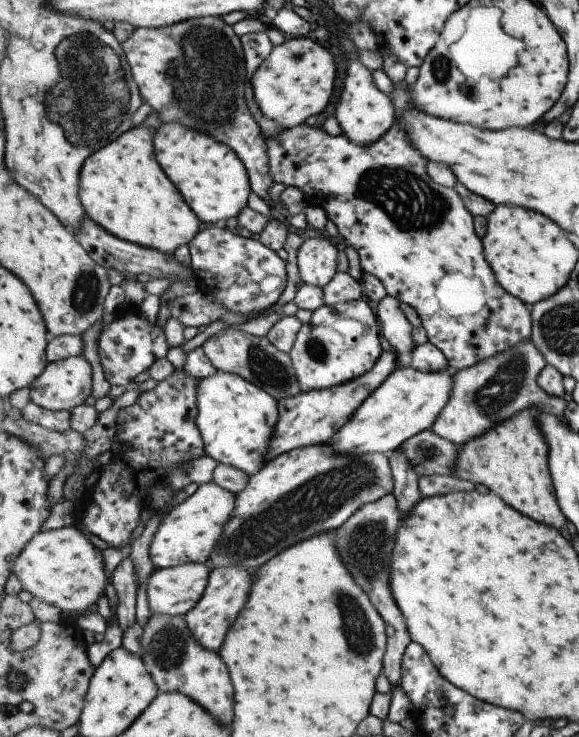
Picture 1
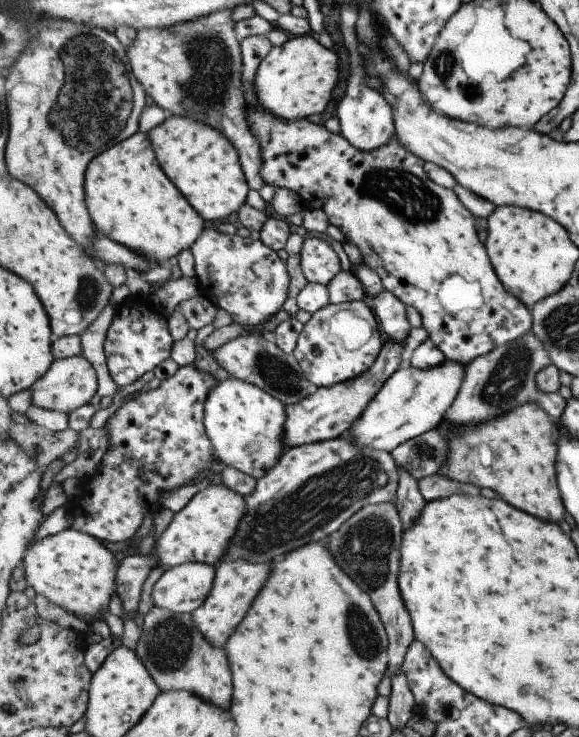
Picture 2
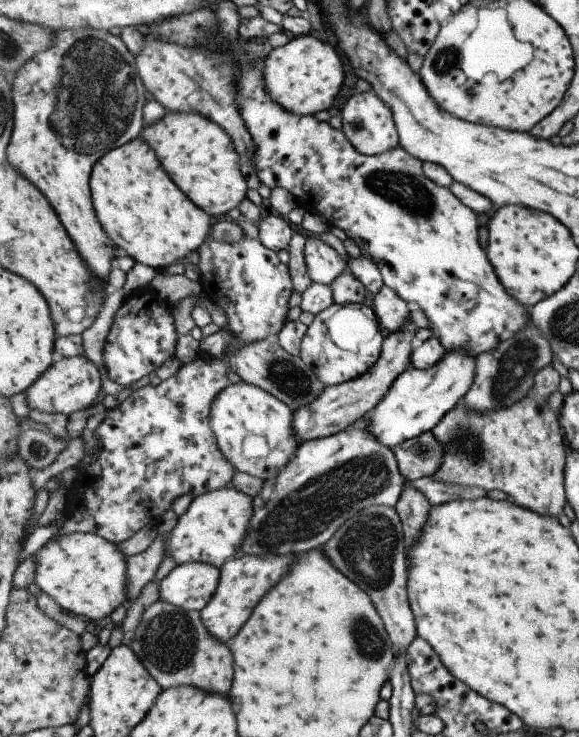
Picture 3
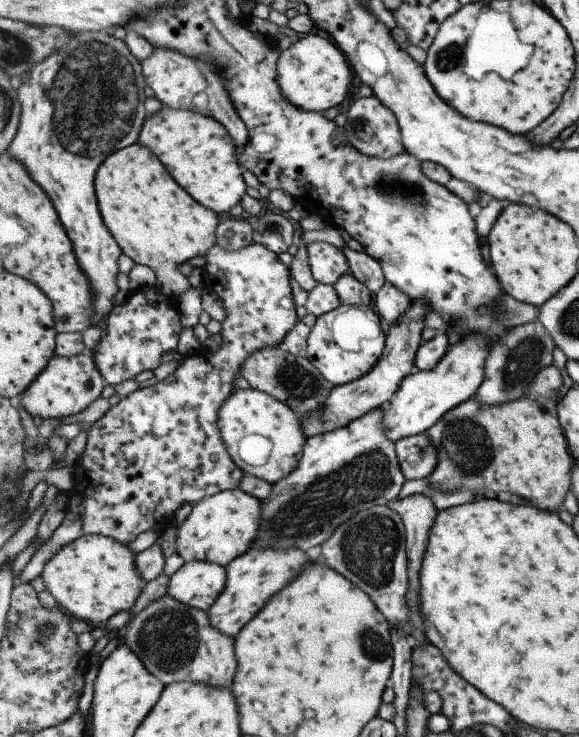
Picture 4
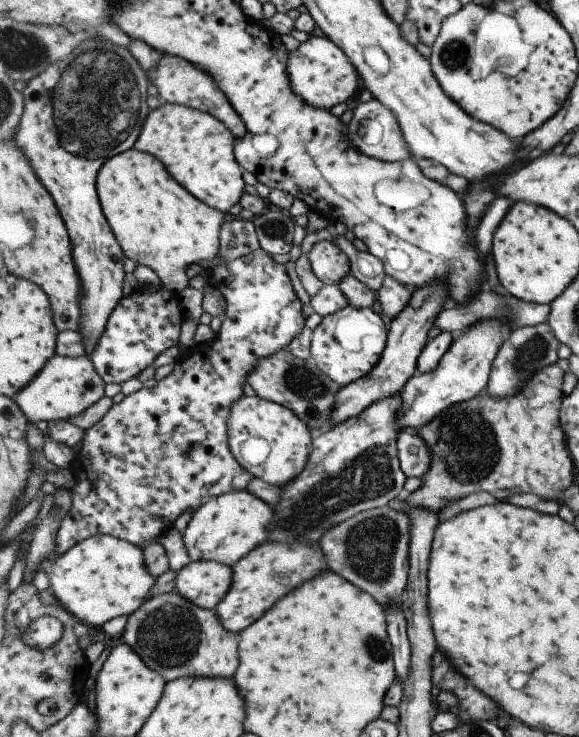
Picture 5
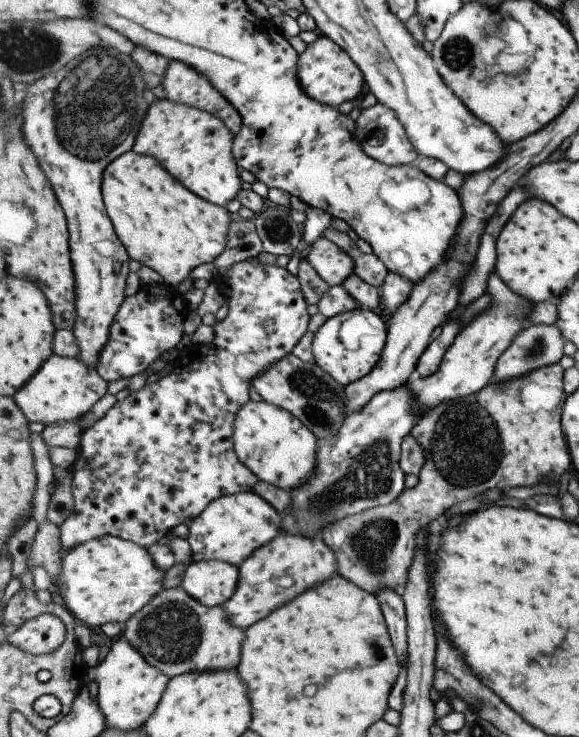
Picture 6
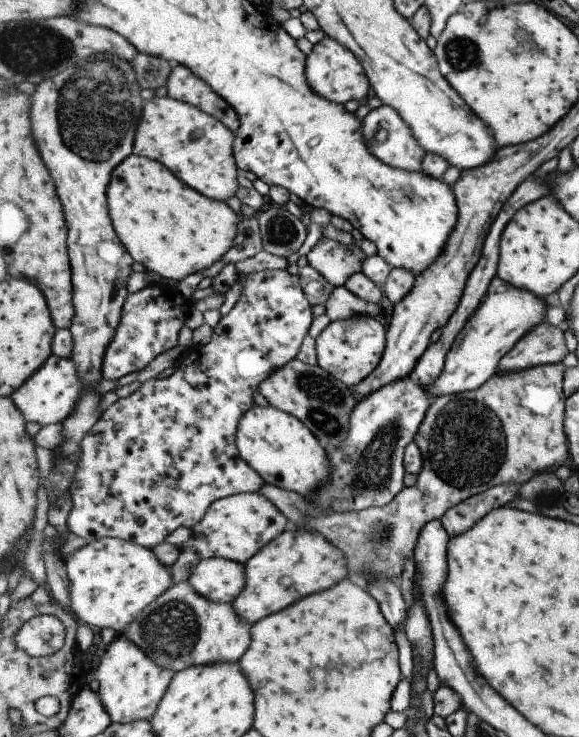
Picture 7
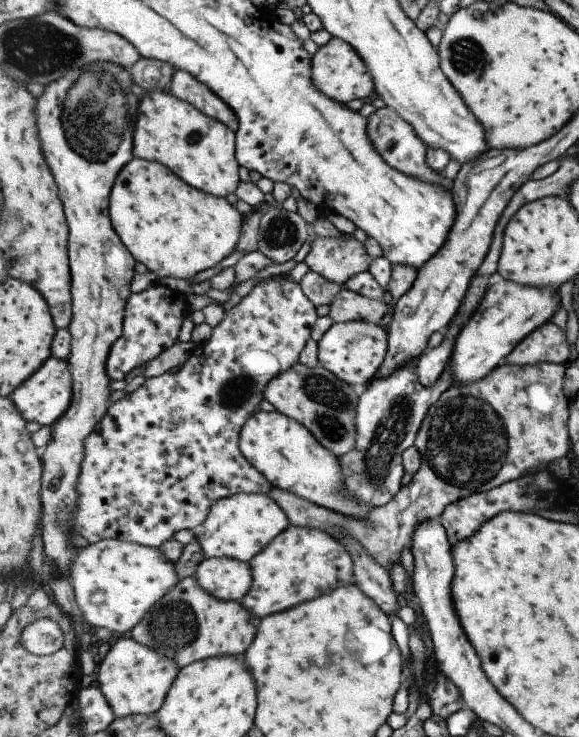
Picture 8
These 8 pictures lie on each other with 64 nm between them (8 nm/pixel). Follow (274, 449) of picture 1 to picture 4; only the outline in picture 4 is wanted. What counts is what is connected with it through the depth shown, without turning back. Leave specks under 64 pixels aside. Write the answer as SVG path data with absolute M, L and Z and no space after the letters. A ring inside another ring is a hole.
M414 300L412 305L397 319L395 324L389 326L389 338L386 342L385 354L380 361L364 377L359 380L336 386L321 408L310 417L302 421L306 435L322 435L347 426L350 422L361 418L370 410L385 406L401 388L401 383L407 379L413 368L416 368L416 358L423 344L423 330L426 326L426 314L431 312L427 301Z

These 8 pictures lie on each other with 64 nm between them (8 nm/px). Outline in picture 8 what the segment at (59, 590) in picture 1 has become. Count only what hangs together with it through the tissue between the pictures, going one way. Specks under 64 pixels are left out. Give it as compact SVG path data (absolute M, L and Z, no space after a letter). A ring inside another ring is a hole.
M106 539L79 549L69 572L76 600L93 629L105 628L114 637L128 636L169 592L180 585L175 564L160 548L123 539Z

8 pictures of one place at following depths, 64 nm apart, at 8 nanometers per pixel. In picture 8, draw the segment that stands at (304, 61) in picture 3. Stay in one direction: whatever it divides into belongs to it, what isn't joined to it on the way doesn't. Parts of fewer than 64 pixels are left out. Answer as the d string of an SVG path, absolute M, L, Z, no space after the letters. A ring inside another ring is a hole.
M333 37L324 46L319 46L313 58L313 81L316 83L317 88L344 104L349 104L351 100L369 98L373 91L376 91L376 84L373 82L373 76L369 72L367 64L364 59L357 53L357 50L343 42L339 38Z

